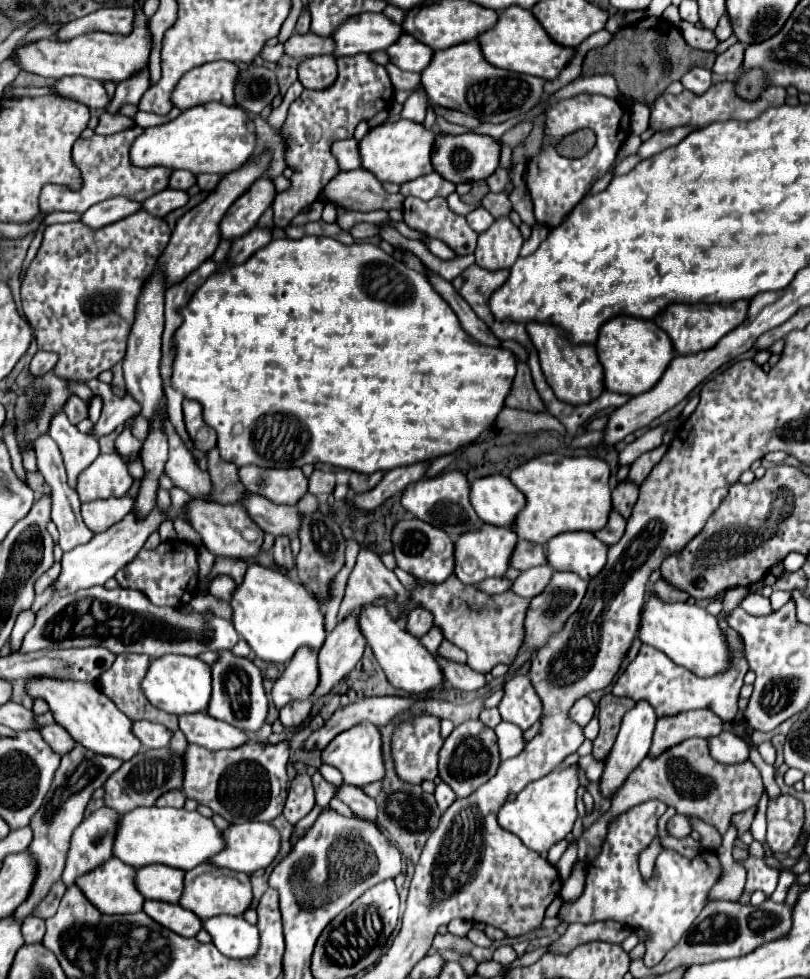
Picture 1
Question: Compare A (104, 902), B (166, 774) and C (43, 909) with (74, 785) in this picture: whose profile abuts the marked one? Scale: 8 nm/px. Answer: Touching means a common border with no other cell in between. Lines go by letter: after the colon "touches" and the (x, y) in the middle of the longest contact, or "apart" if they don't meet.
A: apart
B: touches (112, 773)
C: touches (46, 895)

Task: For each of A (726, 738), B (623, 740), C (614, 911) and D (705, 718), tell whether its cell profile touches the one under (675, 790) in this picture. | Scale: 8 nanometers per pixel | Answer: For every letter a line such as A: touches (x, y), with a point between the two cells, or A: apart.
A: touches (719, 761)
B: touches (628, 774)
C: touches (617, 815)
D: touches (677, 743)

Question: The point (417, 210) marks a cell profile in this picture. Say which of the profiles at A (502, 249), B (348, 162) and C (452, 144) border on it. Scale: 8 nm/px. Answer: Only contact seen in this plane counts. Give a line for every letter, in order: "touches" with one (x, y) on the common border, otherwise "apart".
A: touches (476, 242)
B: apart
C: apart

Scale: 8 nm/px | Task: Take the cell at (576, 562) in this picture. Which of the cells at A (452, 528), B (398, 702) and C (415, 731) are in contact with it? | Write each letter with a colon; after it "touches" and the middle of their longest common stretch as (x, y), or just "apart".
A: apart
B: apart
C: apart

